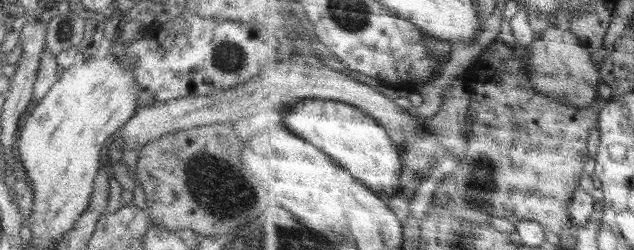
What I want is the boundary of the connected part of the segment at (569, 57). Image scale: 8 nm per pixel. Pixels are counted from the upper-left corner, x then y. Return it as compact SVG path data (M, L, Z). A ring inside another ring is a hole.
M552 28L548 32L540 33L540 38L529 47L529 50L531 54L528 58L528 69L536 90L542 94L549 94L565 105L582 108L598 105L598 86L603 82L602 68L595 64L593 54L583 46L583 40L576 32L572 34L560 28Z

